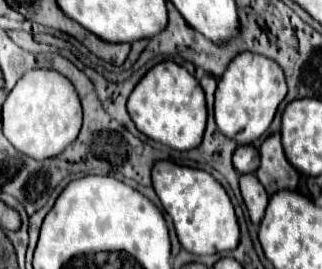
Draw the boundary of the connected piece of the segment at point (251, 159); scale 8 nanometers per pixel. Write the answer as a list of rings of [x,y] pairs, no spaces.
[[[239,146],[233,154],[233,166],[239,174],[255,174],[259,168],[259,152],[255,146]]]

